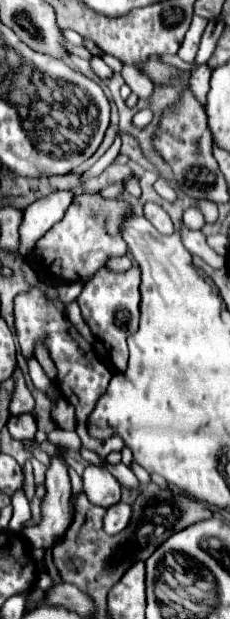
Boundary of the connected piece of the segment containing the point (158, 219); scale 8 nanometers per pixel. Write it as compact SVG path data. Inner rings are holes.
M145 203L145 217L153 223L153 227L163 233L163 235L171 235L175 233L175 227L173 227L173 221L171 217L167 215L167 211L163 207L159 207L157 203Z

